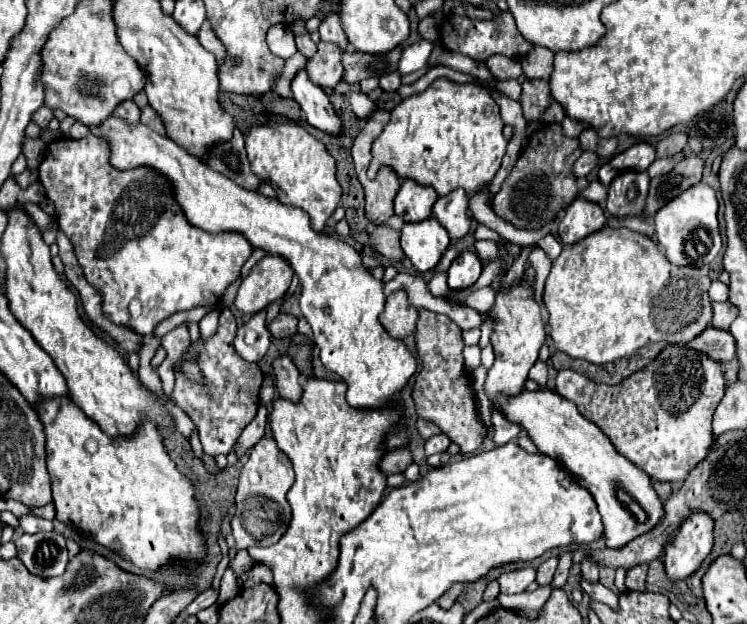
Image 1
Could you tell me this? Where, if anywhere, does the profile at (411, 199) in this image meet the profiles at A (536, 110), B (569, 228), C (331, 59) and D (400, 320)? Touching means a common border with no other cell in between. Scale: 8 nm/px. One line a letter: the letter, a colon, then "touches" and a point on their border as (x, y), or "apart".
A: apart
B: apart
C: apart
D: apart

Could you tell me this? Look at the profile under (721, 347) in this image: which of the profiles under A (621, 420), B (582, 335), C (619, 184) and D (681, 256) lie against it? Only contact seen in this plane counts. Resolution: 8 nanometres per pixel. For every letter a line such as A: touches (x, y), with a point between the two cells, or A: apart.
A: touches (702, 353)
B: touches (698, 334)
C: apart
D: apart

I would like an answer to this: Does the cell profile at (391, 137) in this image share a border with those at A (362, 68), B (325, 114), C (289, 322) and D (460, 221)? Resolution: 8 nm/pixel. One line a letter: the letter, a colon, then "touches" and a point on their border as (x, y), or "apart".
A: apart
B: apart
C: apart
D: touches (455, 189)

